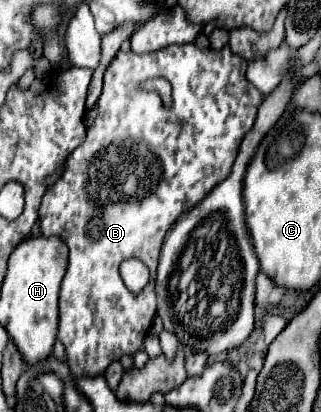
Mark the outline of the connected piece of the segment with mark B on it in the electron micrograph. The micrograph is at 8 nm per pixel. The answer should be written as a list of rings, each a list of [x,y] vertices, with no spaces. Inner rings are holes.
[[[184,44],[184,46],[168,46],[150,54],[134,54],[134,52],[118,52],[118,56],[112,60],[112,64],[106,70],[104,76],[104,92],[98,100],[100,106],[100,114],[94,122],[92,128],[88,128],[86,140],[78,146],[70,154],[68,162],[66,162],[66,170],[62,174],[62,178],[58,178],[54,182],[52,188],[46,190],[42,204],[38,210],[38,221],[40,222],[40,230],[44,236],[58,236],[68,244],[70,256],[68,256],[68,270],[66,276],[62,280],[62,288],[60,288],[60,328],[58,328],[58,340],[66,346],[66,356],[68,356],[68,366],[72,370],[74,376],[98,376],[102,374],[110,362],[120,360],[122,356],[134,356],[138,350],[144,348],[144,338],[152,326],[152,318],[156,314],[156,292],[154,292],[154,272],[158,266],[158,256],[160,256],[160,248],[162,248],[162,240],[166,236],[166,232],[170,230],[170,226],[178,220],[180,214],[188,212],[190,208],[194,208],[194,204],[200,204],[204,200],[204,196],[222,180],[226,180],[226,176],[230,174],[230,168],[236,160],[238,148],[242,138],[246,136],[246,132],[252,128],[254,120],[256,120],[256,112],[258,106],[262,104],[264,96],[246,80],[246,66],[248,62],[244,62],[240,56],[234,56],[230,46],[224,46],[220,50],[212,50],[212,48],[198,48],[196,44]],[[146,78],[168,78],[168,82],[172,84],[172,106],[166,108],[162,104],[162,98],[158,96],[158,92],[146,92],[140,90],[140,84]],[[126,258],[140,258],[148,268],[150,268],[150,282],[148,286],[140,292],[140,294],[132,294],[122,278],[118,278],[118,266],[122,260]]]

